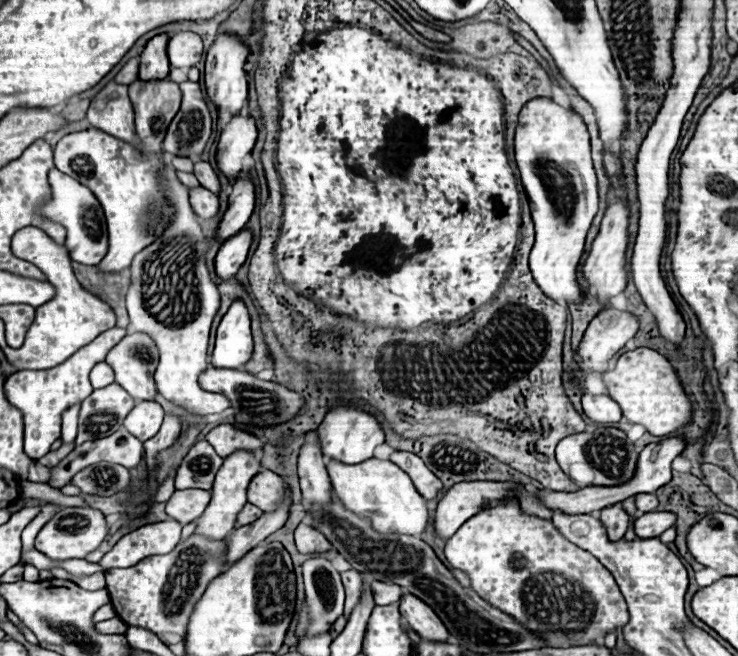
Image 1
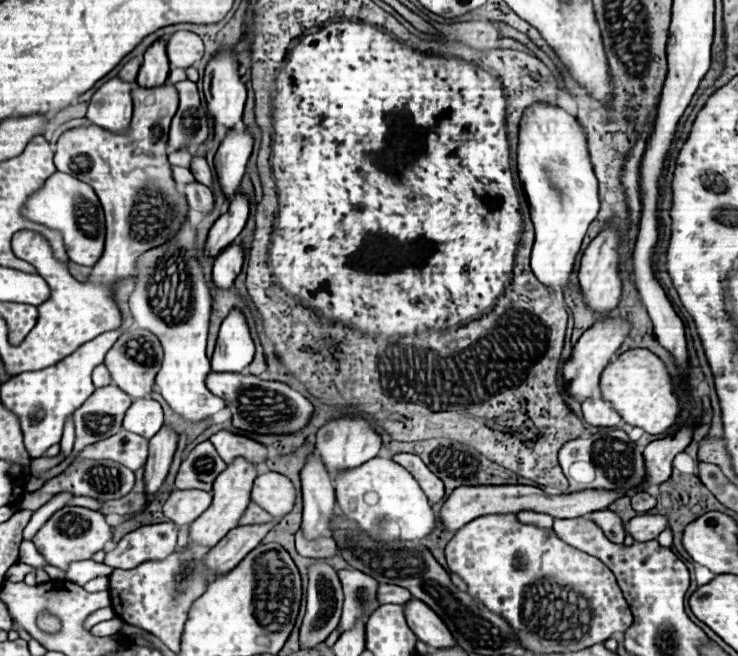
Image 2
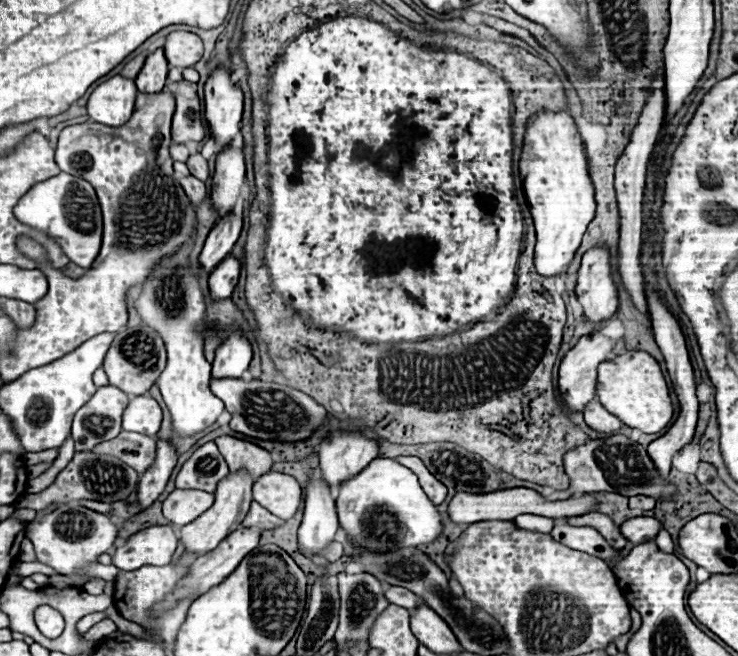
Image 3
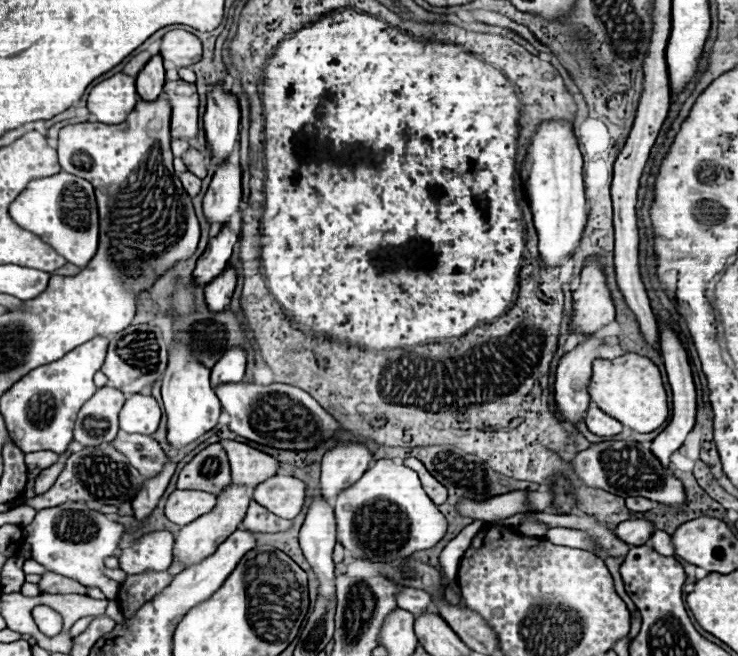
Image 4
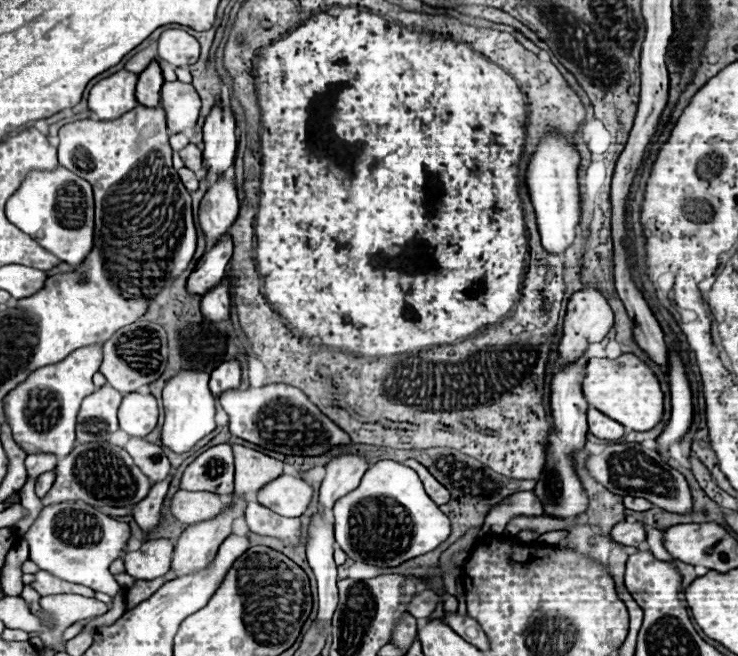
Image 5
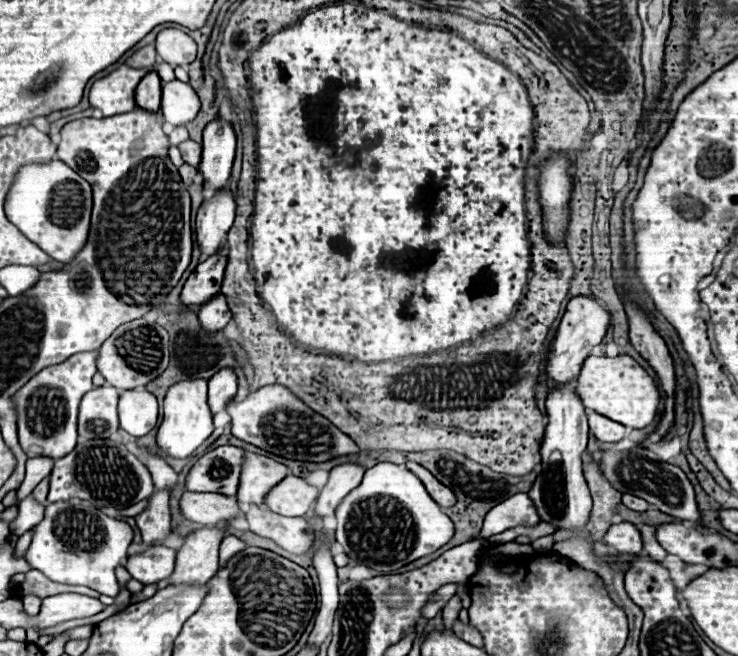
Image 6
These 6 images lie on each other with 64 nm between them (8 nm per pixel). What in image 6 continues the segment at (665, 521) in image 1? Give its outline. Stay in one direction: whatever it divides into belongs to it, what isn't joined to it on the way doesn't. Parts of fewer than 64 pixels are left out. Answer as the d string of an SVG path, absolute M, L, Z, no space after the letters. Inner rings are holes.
M630 522L612 524L606 536L602 538L604 544L614 548L616 552L634 552L638 554L642 550L642 534L640 530Z

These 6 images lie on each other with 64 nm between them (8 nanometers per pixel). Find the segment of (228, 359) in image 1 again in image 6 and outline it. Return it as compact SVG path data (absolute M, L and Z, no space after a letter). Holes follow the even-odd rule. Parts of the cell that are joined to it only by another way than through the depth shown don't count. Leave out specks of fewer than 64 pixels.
M222 368L218 370L210 382L208 382L208 404L212 414L226 408L226 402L236 394L238 388L238 376L234 368Z

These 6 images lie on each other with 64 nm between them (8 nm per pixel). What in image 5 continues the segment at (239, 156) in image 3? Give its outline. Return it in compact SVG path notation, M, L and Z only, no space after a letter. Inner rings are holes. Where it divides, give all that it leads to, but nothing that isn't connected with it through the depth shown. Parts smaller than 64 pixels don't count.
M220 176L200 202L200 228L204 230L208 248L226 234L228 226L236 220L238 210L240 202L234 178Z

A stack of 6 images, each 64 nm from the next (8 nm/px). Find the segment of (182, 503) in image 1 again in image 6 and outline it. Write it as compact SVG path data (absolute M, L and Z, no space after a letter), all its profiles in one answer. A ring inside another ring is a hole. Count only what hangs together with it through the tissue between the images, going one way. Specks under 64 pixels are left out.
M184 492L180 496L180 512L186 520L200 524L228 522L242 514L236 498L206 492Z

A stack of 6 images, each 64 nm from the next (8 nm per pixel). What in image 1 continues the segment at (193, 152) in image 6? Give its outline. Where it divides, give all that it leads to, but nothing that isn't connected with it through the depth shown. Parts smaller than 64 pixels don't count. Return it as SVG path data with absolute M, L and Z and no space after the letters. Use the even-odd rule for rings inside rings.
M202 160L196 162L194 164L194 174L196 174L196 178L198 178L198 182L200 182L202 188L206 188L206 190L210 190L214 194L220 194L218 174L216 174L216 170L208 162L202 162Z

